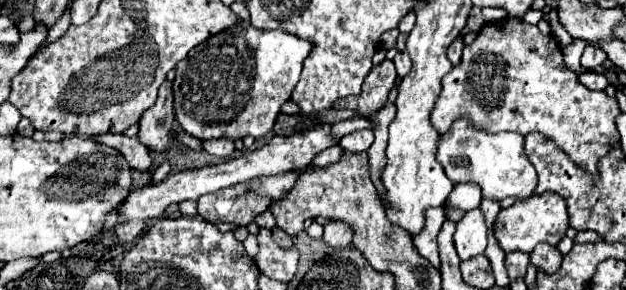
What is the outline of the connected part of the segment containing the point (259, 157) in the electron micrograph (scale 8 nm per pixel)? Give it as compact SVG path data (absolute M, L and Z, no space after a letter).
M329 123L323 125L311 125L309 129L289 135L289 137L279 137L275 135L267 145L255 149L255 151L245 151L239 157L233 157L229 161L223 161L219 165L209 165L203 169L189 169L189 171L181 171L177 175L169 175L165 181L155 183L155 185L145 185L145 187L137 187L133 189L127 199L119 205L117 213L119 213L119 223L129 221L129 219L153 219L153 217L163 217L163 211L171 205L171 203L181 203L185 199L197 201L201 195L207 193L215 193L219 189L231 187L231 185L239 185L243 181L249 181L253 177L261 177L261 175L277 175L277 173L287 173L287 171L295 171L295 169L303 169L307 167L317 153L321 153L323 149L335 145L333 139L333 131Z

